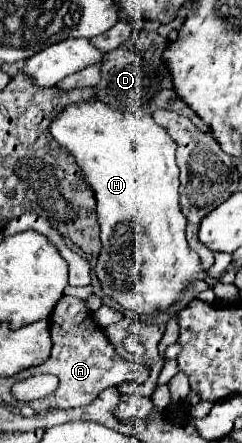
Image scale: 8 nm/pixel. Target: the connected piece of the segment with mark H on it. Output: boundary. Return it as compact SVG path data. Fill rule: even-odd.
M98 97L70 103L52 119L50 133L56 143L76 159L82 179L88 181L98 201L102 251L98 255L96 275L102 283L104 295L110 295L124 309L132 309L138 317L156 313L178 301L184 287L194 279L202 279L206 273L202 271L200 257L190 249L190 245L186 245L186 217L180 209L178 195L176 145L170 133L166 133L152 115L122 113Z

